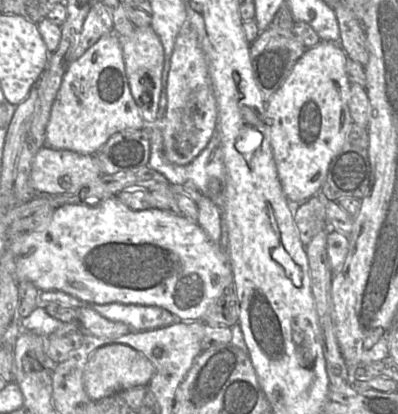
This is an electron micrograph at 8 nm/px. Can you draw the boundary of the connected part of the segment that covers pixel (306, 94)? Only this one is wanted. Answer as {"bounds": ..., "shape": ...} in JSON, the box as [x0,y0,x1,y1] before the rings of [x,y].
{"bounds":[265,41,354,205],"shape":[[[320,41],[318,45],[312,48],[307,48],[305,50],[305,53],[296,62],[296,64],[294,65],[293,69],[291,70],[289,76],[287,77],[283,85],[273,94],[273,96],[267,102],[266,112],[265,112],[265,123],[270,127],[271,130],[270,142],[273,151],[273,157],[283,192],[292,205],[300,204],[320,193],[321,187],[326,180],[329,166],[333,161],[333,159],[338,155],[338,153],[344,146],[347,136],[350,132],[351,126],[354,123],[348,105],[351,82],[349,81],[346,72],[347,59],[348,56],[346,52],[336,42]]]}

